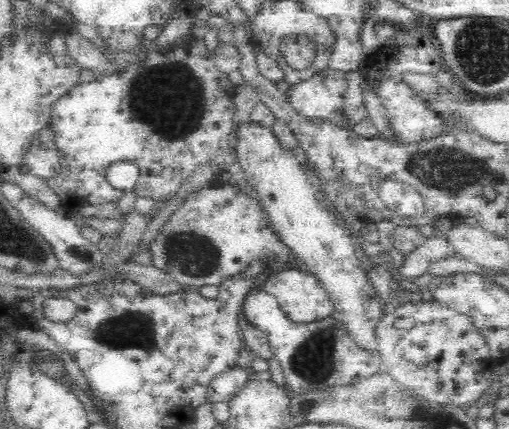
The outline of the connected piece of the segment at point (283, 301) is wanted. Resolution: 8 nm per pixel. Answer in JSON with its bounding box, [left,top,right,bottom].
[260,267,334,323]

